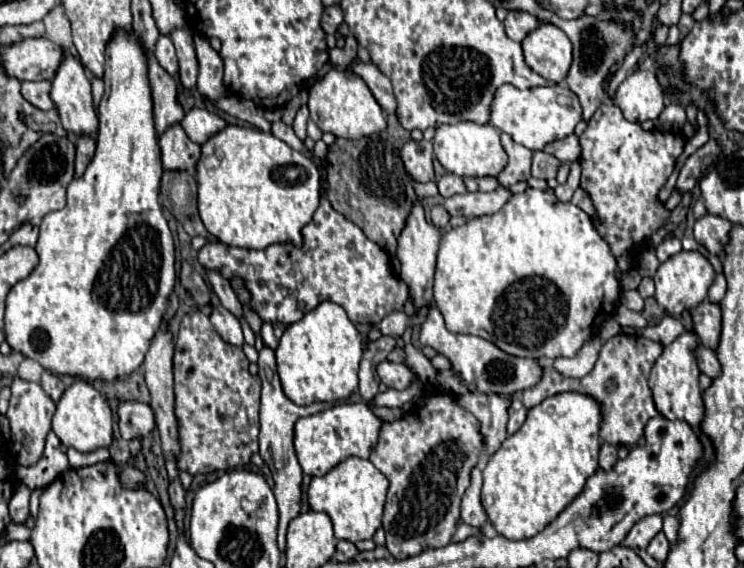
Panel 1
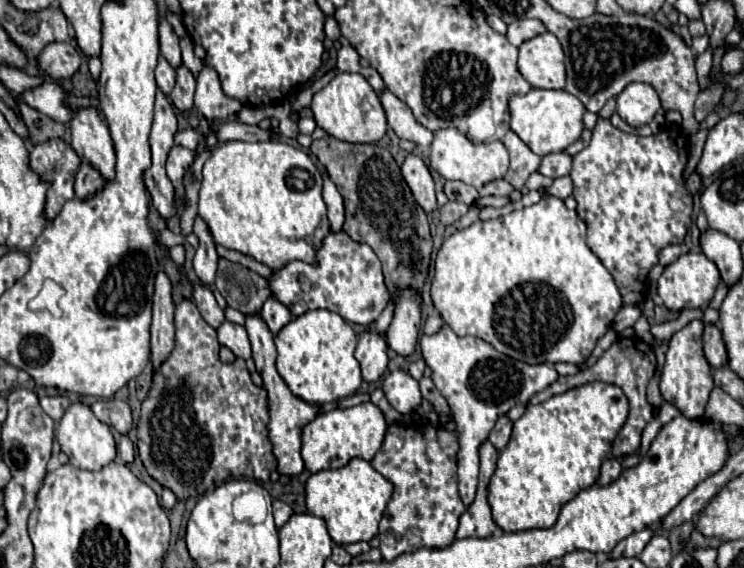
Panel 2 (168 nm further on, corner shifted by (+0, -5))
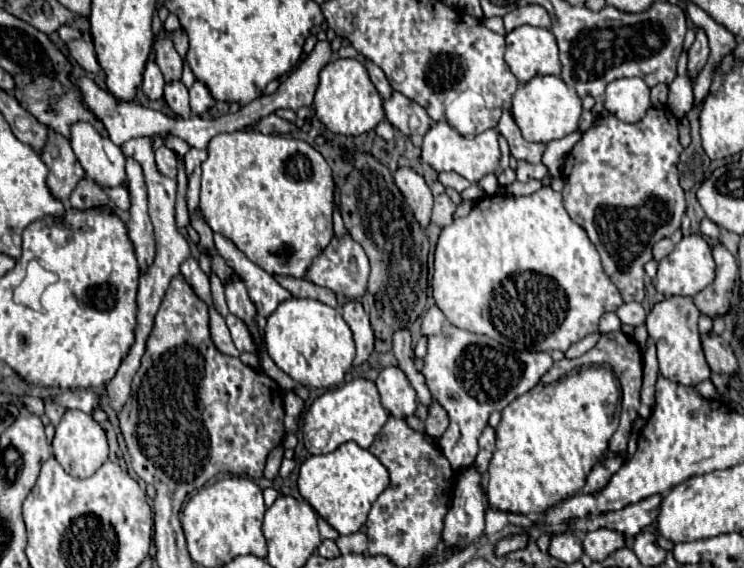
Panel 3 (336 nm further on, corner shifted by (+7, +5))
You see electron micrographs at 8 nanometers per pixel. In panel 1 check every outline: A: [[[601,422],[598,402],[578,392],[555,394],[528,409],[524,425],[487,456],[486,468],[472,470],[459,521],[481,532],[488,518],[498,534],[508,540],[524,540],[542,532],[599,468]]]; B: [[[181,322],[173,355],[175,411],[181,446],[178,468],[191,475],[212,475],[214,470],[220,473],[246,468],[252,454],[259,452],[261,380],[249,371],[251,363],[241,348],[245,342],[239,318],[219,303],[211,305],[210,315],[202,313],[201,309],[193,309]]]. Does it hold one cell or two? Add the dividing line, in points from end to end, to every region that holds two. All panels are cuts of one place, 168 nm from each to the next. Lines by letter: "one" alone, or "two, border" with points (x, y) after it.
A: two, border (481, 468), (480, 503), (487, 517)
B: two, border (209, 315), (208, 319), (213, 329), (226, 341), (240, 347)

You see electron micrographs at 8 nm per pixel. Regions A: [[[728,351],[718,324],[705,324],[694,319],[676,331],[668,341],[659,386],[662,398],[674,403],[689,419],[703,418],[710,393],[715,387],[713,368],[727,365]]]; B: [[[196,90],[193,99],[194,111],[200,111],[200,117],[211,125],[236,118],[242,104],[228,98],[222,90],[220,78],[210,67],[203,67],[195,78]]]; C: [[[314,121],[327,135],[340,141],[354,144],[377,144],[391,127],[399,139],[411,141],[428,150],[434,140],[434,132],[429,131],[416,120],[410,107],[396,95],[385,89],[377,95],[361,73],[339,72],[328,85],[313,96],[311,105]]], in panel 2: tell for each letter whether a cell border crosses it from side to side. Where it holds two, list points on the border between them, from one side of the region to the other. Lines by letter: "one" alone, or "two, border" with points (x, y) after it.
A: two, border (705, 324), (702, 332), (702, 349), (708, 364), (712, 368)
B: one
C: two, border (379, 95), (378, 98), (388, 126)

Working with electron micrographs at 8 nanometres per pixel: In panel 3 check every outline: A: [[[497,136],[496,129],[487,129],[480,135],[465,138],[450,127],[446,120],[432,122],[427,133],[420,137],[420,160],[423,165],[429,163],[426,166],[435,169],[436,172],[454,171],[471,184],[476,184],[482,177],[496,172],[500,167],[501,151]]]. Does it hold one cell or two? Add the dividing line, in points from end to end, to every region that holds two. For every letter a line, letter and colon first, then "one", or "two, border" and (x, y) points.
A: one

